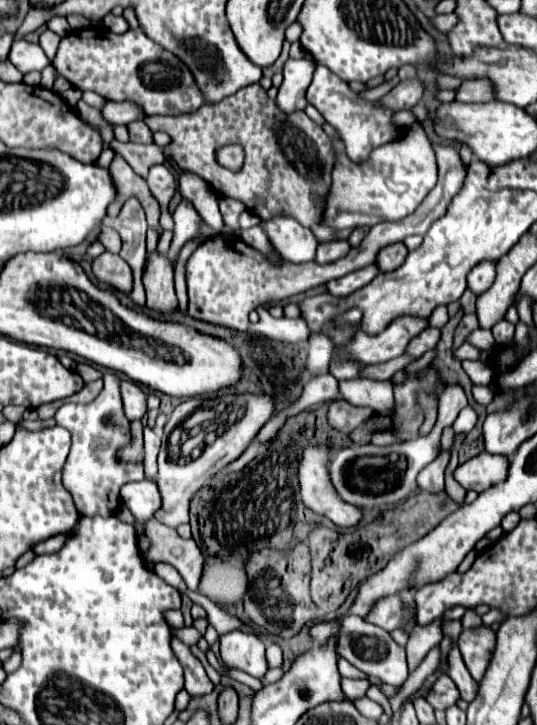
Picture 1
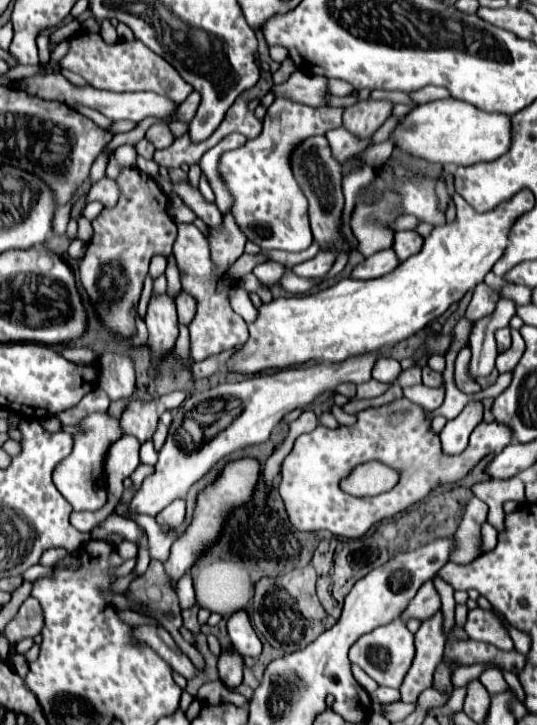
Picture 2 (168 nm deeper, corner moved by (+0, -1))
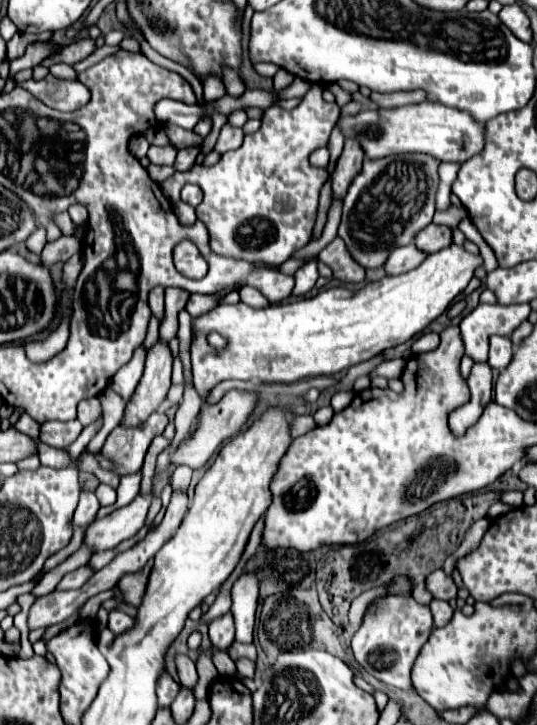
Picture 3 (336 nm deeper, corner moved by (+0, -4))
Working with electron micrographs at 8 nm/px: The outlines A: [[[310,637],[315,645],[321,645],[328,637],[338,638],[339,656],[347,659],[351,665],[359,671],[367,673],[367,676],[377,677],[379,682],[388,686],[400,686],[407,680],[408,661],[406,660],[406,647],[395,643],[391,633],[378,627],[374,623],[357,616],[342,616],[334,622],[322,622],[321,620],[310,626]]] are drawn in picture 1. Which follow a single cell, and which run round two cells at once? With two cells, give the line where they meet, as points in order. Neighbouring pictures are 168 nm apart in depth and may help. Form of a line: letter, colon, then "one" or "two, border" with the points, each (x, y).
A: one

